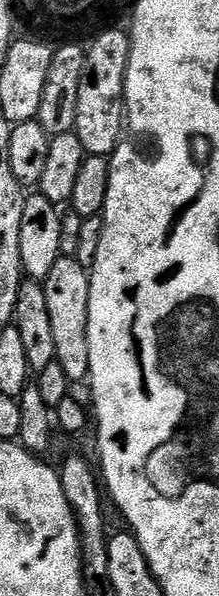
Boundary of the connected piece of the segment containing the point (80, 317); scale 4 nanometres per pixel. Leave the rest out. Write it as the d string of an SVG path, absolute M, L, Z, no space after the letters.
M60 255L49 275L42 278L46 306L49 307L50 326L56 343L55 361L61 365L71 383L87 381L89 377L89 287L91 274L74 256Z

